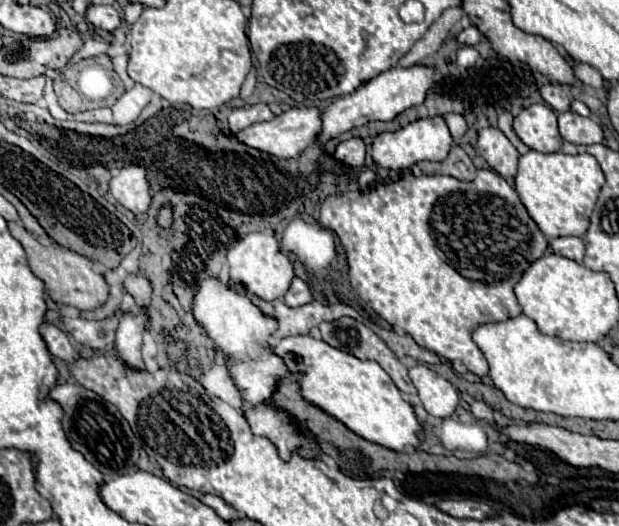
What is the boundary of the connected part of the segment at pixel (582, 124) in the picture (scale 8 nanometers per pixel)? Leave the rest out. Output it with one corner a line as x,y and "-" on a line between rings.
561,112
559,114
559,132
563,140
573,144
597,144
603,142
603,130
591,118
583,118
577,112

